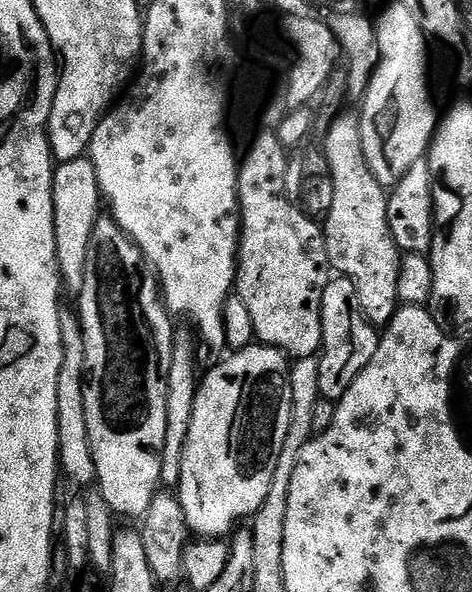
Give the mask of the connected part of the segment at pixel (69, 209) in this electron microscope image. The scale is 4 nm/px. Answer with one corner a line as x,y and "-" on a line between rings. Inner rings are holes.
90,159
74,160
59,164
53,178
53,226
57,242
57,262
61,284
71,294
77,294
85,278
85,266
89,254
89,238
93,238
93,226
101,215
101,193
97,182
97,170

